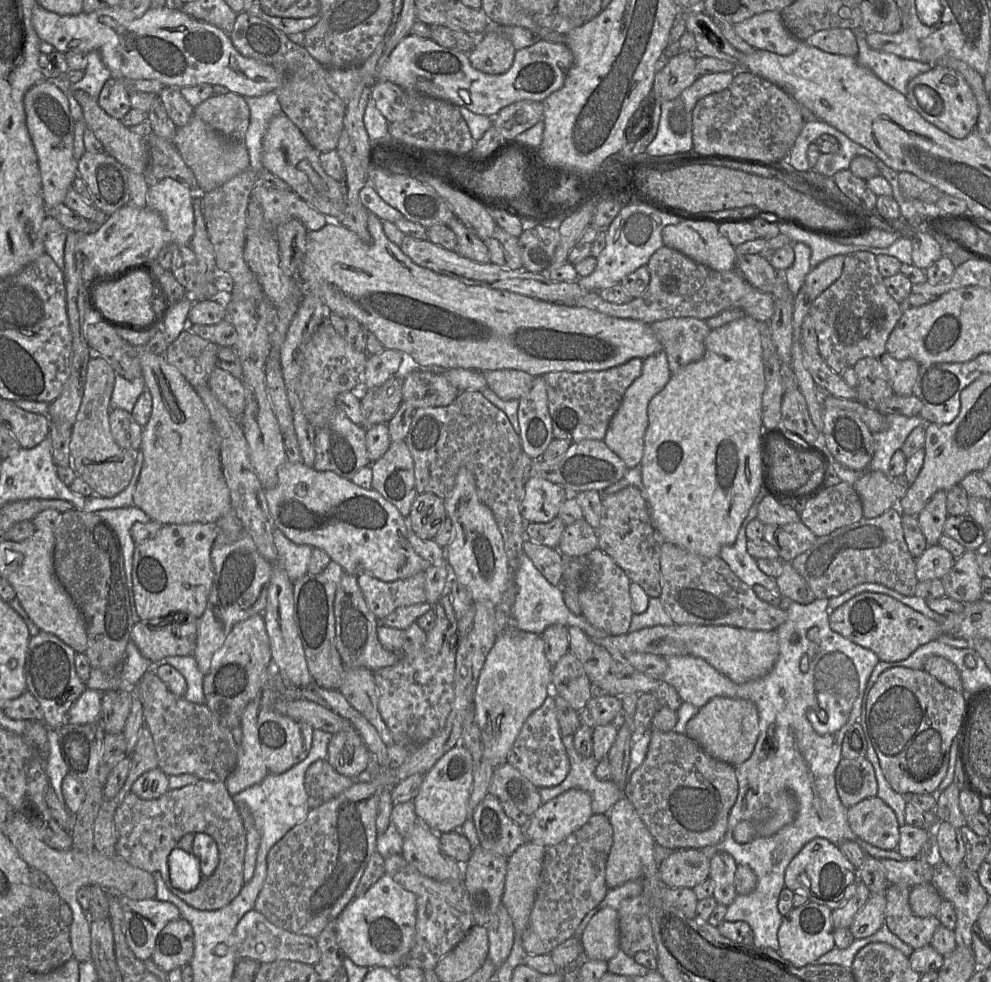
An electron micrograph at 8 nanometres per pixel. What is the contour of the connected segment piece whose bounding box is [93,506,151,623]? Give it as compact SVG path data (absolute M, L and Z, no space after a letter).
M136 506L102 509L93 513L106 520L119 537L123 550L131 615L134 623L140 622L141 619L137 613L133 591L132 569L136 543L131 536L131 529L135 523L148 523L151 521L151 518Z

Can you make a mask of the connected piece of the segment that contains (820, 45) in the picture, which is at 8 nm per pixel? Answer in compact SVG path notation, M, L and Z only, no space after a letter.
M848 28L821 30L806 38L805 43L824 52L855 57L858 54L857 37Z

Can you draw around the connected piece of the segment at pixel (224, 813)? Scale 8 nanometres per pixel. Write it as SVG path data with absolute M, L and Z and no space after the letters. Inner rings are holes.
M199 779L179 789L169 789L162 796L143 800L129 792L114 814L116 854L130 865L159 874L170 891L198 910L218 910L228 905L244 886L243 867L246 833L233 796L225 782ZM204 833L215 841L219 862L211 876L196 889L185 892L174 887L169 876L169 854L186 834Z

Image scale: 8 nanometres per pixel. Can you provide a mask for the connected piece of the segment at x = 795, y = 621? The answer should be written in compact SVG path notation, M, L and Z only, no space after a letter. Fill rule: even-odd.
M860 584L838 597L815 599L807 605L787 601L785 604L787 620L776 629L779 646L777 660L773 668L766 675L756 680L737 684L724 674L718 672L705 660L698 657L672 656L666 658L667 670L662 676L662 681L675 688L682 702L690 703L699 709L714 697L720 696L748 700L755 704L758 711L759 735L754 751L749 759L741 765L734 767L738 782L738 792L736 800L728 814L724 837L718 844L700 849L709 860L719 852L726 852L734 858L737 865L749 866L756 874L756 888L750 894L736 895L734 901L727 906L724 917L724 921L746 922L753 932L753 945L755 947L779 950L777 933L783 920L783 915L779 912L777 905L780 892L785 887L785 871L801 848L812 839L820 837L836 845L844 841L854 841L865 854L875 859L905 860L897 850L877 848L861 840L852 832L847 819L848 808L842 804L835 784L835 770L842 759L841 745L843 738L851 726L858 723L865 687L880 659L872 650L855 644L832 631L829 626L827 606L834 611L845 602L863 592L888 595L937 622L943 622L946 618L946 616L940 615L930 609L927 601L923 598L904 596L879 584ZM813 627L819 629L819 644L813 643L808 639L808 631ZM782 790L792 791L798 800L798 811L794 820L772 837L757 837L745 844L736 842L733 838L733 830L736 824L739 821L753 819L761 808L768 807L774 795ZM774 850L780 851L780 856L777 860L773 860L772 858Z

